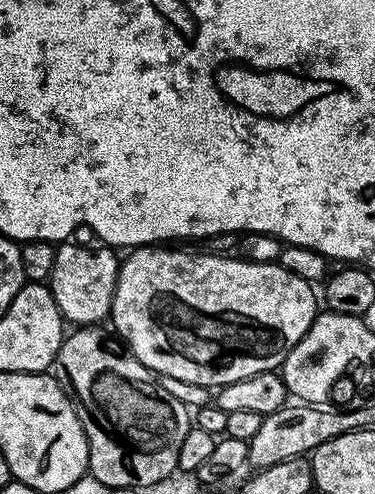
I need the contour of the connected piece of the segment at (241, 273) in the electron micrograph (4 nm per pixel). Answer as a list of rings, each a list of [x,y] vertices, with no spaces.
[[[141,245],[120,261],[110,325],[128,352],[160,377],[209,387],[279,370],[288,352],[317,319],[318,293],[312,290],[313,282],[286,271],[279,263],[254,263],[219,253],[183,253],[176,248],[180,247]]]

